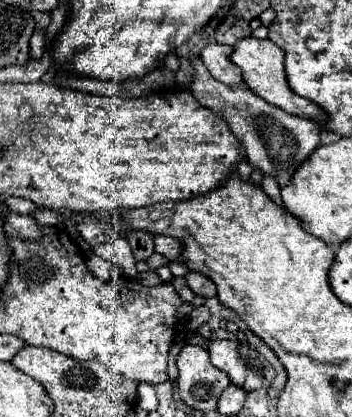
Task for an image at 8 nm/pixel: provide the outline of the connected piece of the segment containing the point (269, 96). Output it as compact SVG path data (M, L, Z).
M256 37L240 39L234 45L230 61L240 67L244 83L248 85L248 89L258 93L264 101L288 111L290 115L306 117L312 121L324 121L326 119L326 115L318 109L318 105L314 105L312 101L308 101L304 97L298 97L292 89L288 89L288 81L286 81L286 73L284 73L284 51L278 45L274 45L270 39L256 39Z

